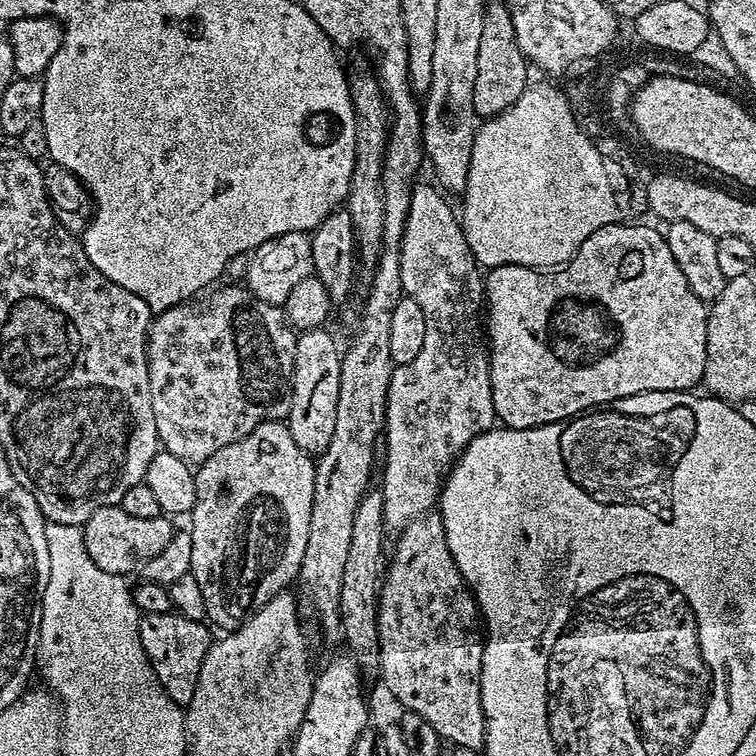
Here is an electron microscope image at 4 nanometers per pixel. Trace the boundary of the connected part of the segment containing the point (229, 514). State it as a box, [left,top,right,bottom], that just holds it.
[190,420,316,630]

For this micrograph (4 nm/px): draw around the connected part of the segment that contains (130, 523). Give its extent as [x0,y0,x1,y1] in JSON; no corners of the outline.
[82,504,174,577]

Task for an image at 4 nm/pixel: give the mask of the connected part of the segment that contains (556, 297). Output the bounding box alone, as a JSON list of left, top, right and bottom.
[484,222,709,428]

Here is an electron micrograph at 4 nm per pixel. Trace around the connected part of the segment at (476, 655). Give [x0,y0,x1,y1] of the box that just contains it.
[380,514,486,749]

